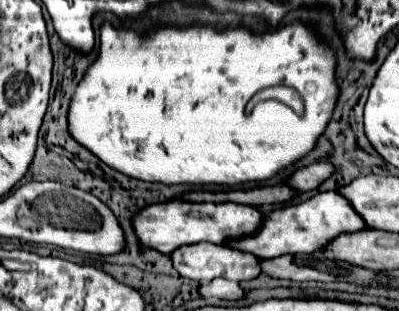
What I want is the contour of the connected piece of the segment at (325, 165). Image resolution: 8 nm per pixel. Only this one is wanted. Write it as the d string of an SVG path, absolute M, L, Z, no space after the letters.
M314 162L306 168L300 168L294 172L294 176L288 180L288 184L300 192L318 188L326 178L330 178L336 172L336 168L330 162Z

